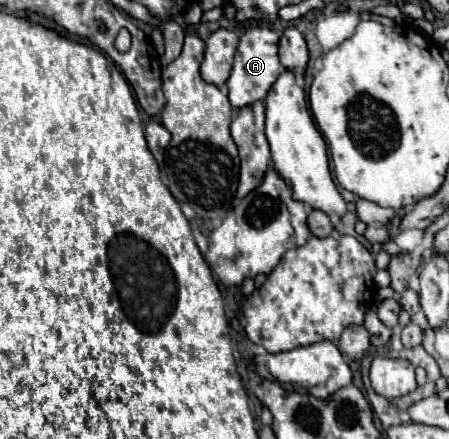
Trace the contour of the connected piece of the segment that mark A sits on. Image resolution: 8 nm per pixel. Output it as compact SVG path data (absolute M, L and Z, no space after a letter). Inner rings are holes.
M265 24L249 26L243 32L243 36L239 38L233 70L231 70L231 76L227 80L229 100L235 108L243 108L247 104L253 104L255 100L263 100L267 96L271 84L283 72L283 66L281 66L279 56L277 56L277 44L279 44L279 34Z

